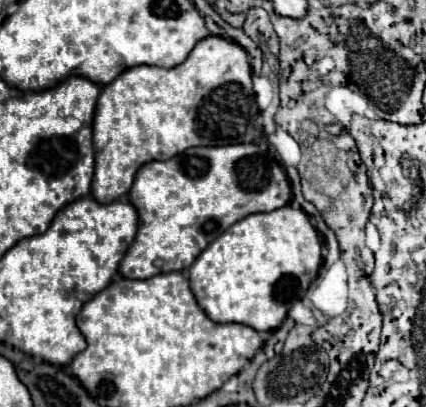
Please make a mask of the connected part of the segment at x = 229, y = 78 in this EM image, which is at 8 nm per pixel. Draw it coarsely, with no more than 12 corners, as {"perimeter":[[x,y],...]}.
{"perimeter":[[223,37],[105,85],[91,195],[141,165],[259,137],[251,65]]}

